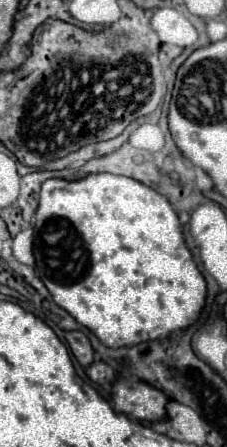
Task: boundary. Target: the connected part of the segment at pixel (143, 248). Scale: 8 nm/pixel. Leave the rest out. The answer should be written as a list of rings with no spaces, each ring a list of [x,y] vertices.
[[[91,173],[91,175],[87,175],[83,179],[75,179],[75,181],[47,179],[41,185],[39,207],[37,207],[35,219],[33,219],[33,231],[35,231],[35,241],[33,241],[35,267],[37,267],[37,273],[39,273],[41,281],[45,283],[49,293],[53,295],[53,301],[59,307],[63,307],[69,315],[73,315],[77,319],[77,323],[91,329],[101,339],[103,345],[107,345],[107,347],[127,347],[127,345],[137,345],[139,341],[153,341],[153,339],[159,339],[159,337],[167,337],[169,333],[173,333],[177,329],[185,329],[193,321],[197,321],[197,317],[203,309],[203,303],[205,303],[207,283],[205,283],[203,275],[199,273],[197,265],[191,259],[191,251],[187,249],[187,245],[183,241],[179,217],[173,211],[171,203],[161,193],[143,185],[141,181],[135,181],[131,177],[113,175],[113,173]]]

